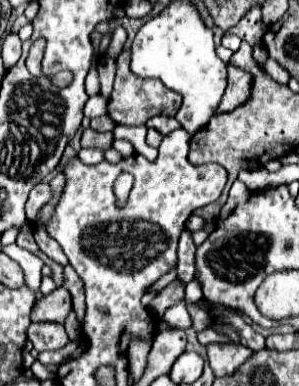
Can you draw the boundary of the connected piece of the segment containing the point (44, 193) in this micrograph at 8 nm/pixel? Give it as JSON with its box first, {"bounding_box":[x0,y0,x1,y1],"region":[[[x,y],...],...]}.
{"bounding_box":[25,182,52,227],"region":[[[40,182],[30,191],[25,213],[27,220],[35,227],[38,218],[37,212],[50,200],[52,192],[48,183]]]}

